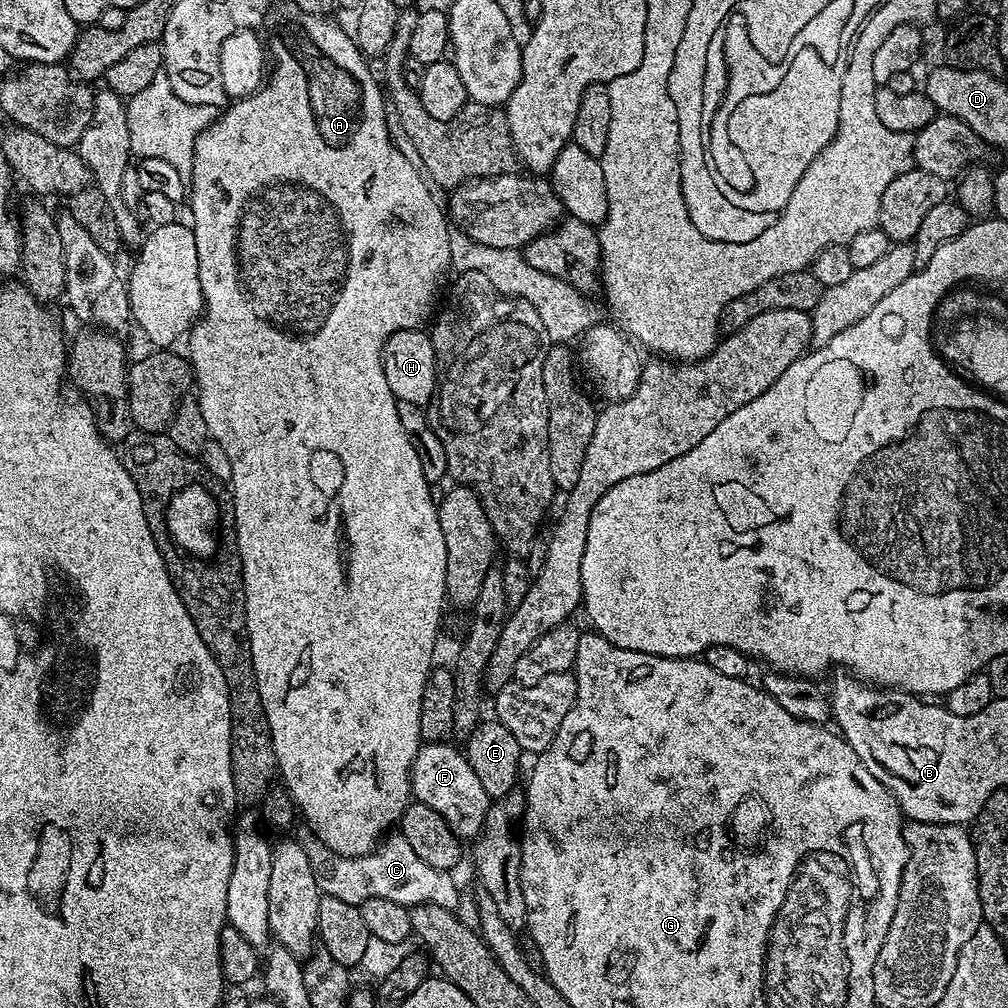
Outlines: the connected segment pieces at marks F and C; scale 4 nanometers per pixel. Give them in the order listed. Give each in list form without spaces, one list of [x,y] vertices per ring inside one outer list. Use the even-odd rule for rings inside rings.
[[[429,741],[421,745],[412,776],[412,796],[417,803],[438,811],[438,814],[446,818],[452,833],[464,840],[474,838],[480,832],[492,798],[486,794],[482,782],[474,770],[471,770],[467,755],[451,744],[445,741]]]
[[[311,834],[300,836],[298,841],[309,856],[314,880],[325,896],[342,898],[342,902],[357,906],[366,898],[386,898],[405,906],[433,904],[451,909],[455,909],[460,900],[460,892],[451,875],[439,872],[434,866],[426,866],[426,862],[414,854],[410,842],[399,834],[385,835],[379,847],[365,856],[340,856]]]

